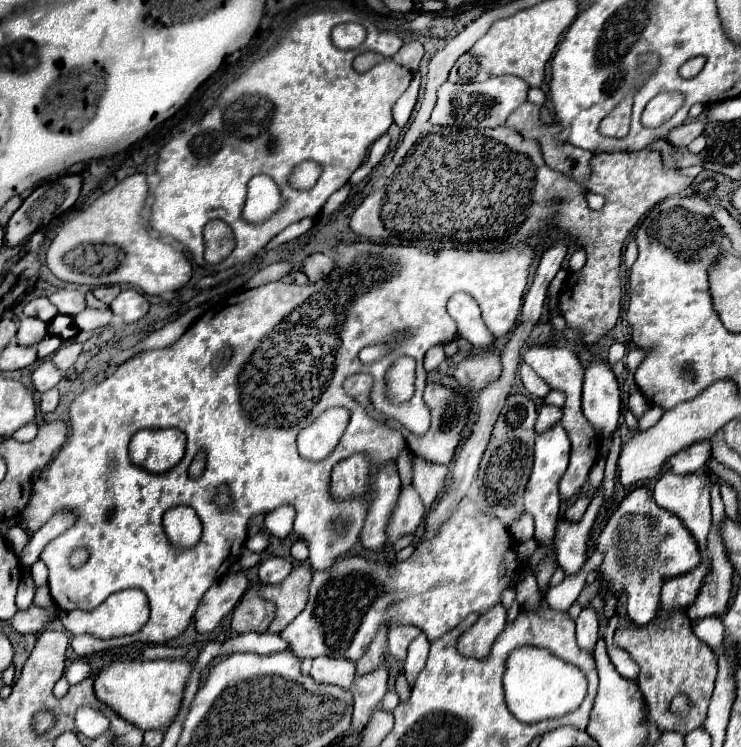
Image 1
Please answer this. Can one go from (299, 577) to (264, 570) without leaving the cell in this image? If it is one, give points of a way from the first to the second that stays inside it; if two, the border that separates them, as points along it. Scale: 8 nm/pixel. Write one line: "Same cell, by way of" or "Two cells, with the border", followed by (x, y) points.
Two cells, with the border (261, 584), (280, 584), (280, 582), (283, 582), (290, 575), (290, 572), (292, 572), (292, 570), (296, 567), (296, 564)

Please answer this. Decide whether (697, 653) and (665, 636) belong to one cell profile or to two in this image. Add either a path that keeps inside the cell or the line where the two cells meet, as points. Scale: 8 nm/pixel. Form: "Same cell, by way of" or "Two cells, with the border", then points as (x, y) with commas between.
Same cell, by way of (688, 658)

